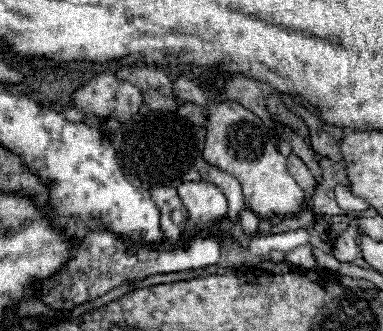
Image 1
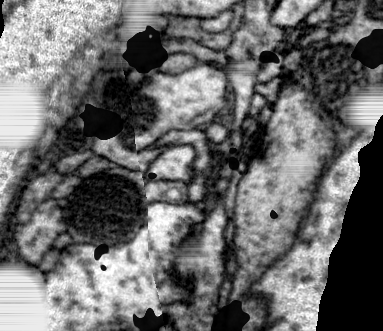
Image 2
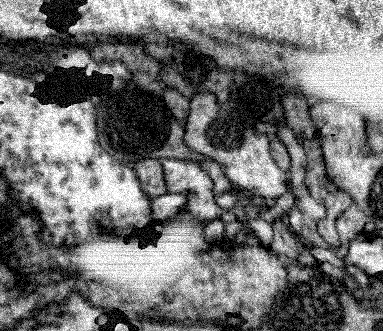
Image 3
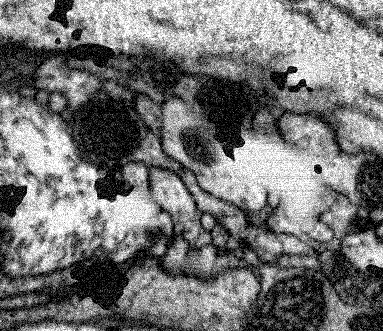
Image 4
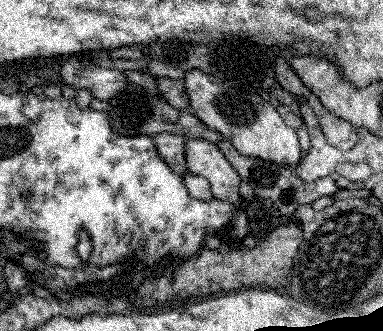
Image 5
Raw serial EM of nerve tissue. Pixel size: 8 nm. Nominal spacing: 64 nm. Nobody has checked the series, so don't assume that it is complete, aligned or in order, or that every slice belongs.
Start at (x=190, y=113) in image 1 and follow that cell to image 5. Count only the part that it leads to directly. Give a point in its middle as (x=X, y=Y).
(x=173, y=90)

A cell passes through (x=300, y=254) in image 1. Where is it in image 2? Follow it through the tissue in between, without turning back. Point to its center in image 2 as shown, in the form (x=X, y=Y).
(x=257, y=104)

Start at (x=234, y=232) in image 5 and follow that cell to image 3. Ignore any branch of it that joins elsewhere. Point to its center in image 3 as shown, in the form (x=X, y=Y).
(x=185, y=177)

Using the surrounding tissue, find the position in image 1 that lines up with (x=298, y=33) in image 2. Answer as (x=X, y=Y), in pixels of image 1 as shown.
(x=370, y=272)

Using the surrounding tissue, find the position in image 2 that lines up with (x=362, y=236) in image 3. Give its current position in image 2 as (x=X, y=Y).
(x=275, y=3)

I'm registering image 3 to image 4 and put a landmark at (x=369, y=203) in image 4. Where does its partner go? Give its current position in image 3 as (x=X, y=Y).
(x=381, y=213)

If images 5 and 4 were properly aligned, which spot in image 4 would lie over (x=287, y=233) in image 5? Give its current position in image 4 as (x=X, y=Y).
(x=240, y=287)

